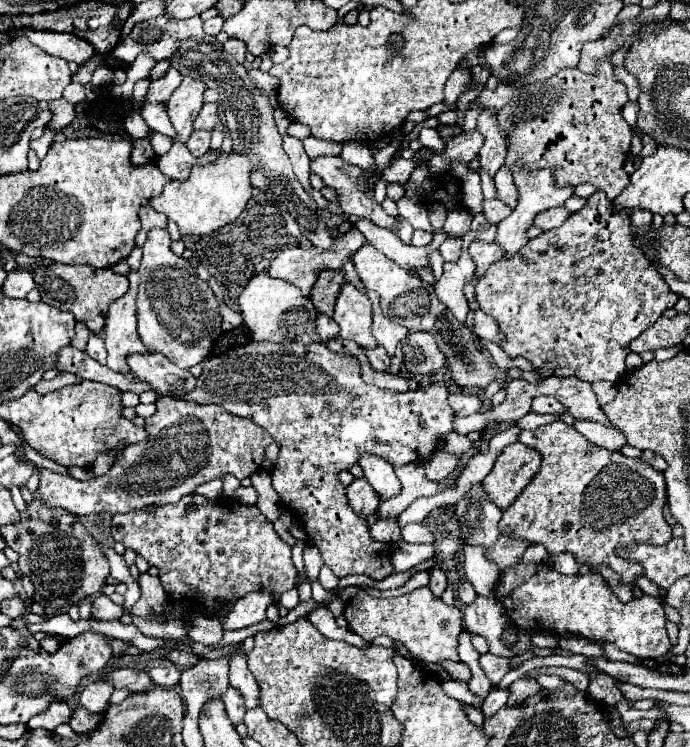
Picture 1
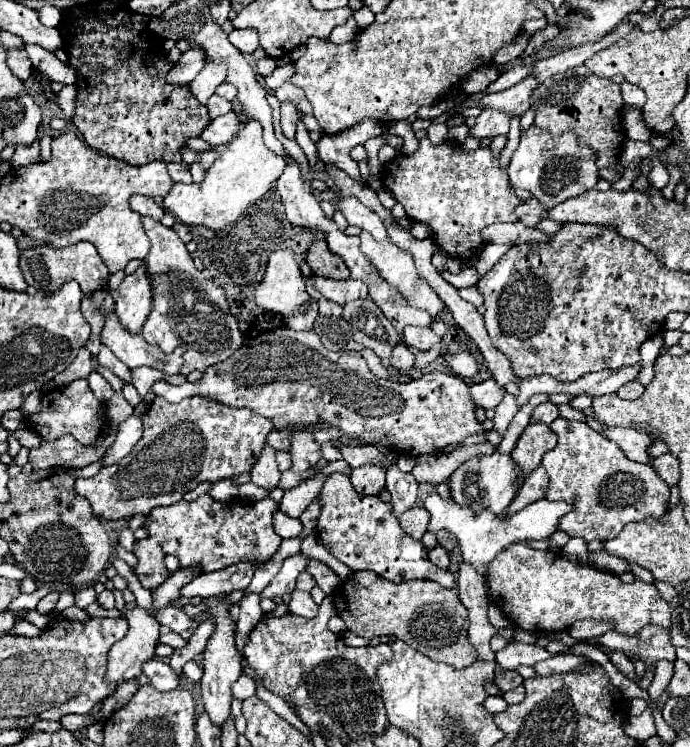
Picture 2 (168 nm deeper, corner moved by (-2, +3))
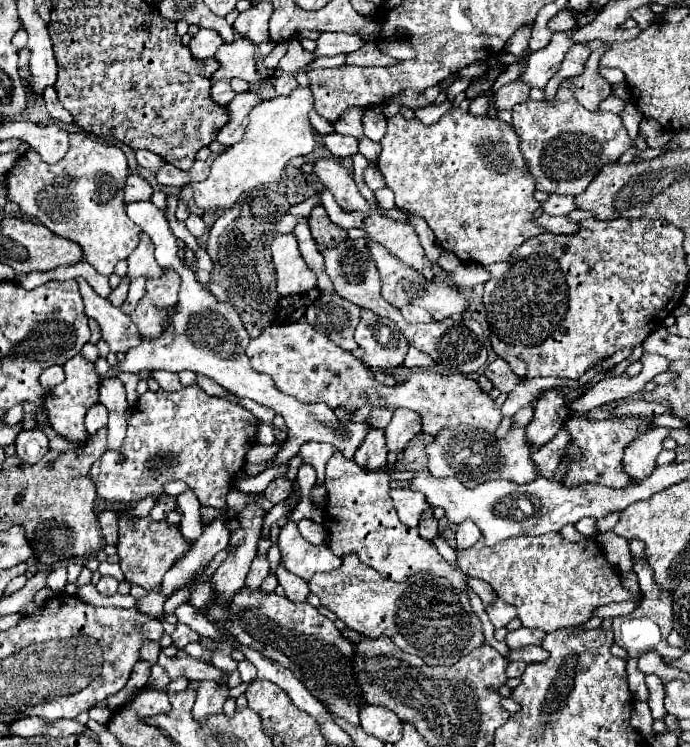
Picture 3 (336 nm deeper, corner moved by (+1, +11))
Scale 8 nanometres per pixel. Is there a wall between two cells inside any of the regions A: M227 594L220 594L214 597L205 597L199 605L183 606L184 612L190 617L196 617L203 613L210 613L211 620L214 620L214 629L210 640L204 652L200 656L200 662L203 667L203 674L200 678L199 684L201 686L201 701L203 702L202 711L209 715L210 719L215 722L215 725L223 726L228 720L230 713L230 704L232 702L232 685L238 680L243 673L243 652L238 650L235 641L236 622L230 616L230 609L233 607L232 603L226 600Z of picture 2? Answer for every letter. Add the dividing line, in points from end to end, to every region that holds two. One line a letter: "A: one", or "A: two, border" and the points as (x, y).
A: one

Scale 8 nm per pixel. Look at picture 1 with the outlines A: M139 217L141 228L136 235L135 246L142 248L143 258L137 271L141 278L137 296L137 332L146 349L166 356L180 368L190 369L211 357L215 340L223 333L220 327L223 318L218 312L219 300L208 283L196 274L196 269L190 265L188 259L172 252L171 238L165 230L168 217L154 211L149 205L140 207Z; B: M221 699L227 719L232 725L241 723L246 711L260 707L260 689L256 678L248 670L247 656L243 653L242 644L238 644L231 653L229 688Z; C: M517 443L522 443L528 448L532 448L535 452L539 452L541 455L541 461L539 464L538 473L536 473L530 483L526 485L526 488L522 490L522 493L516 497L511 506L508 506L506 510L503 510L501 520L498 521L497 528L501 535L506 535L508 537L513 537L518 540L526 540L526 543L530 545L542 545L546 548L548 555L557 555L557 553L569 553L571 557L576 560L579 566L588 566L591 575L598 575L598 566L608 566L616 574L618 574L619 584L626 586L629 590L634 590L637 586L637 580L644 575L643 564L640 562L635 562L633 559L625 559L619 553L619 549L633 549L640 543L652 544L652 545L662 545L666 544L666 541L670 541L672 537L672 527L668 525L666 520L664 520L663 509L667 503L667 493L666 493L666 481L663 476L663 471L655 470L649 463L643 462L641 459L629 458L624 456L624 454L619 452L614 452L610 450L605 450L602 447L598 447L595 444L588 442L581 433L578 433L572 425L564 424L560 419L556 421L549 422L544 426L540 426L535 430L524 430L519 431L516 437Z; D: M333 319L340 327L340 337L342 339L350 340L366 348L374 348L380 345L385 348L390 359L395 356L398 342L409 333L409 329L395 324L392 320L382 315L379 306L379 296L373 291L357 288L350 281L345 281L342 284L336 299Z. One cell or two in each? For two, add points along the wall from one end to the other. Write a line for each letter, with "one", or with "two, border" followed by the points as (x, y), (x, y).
A: two, border (164, 229), (152, 229), (140, 246)
B: two, border (229, 687), (231, 686), (241, 696), (242, 706), (246, 710)
C: one
D: two, border (363, 289), (372, 307), (371, 334), (379, 344)

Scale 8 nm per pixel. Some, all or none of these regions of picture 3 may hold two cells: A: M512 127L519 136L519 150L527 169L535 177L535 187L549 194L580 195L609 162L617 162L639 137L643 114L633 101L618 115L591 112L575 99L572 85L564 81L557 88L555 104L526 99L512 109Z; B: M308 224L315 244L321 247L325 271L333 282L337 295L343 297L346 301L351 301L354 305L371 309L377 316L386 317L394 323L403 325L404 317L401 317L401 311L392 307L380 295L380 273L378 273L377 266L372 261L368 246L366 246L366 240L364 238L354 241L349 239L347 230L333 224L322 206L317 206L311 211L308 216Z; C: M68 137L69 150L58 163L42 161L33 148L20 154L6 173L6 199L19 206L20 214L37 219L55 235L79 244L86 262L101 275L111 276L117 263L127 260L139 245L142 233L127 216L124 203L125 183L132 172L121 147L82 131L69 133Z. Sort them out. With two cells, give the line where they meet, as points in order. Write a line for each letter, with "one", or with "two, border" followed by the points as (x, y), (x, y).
A: two, border (618, 114), (624, 129), (633, 144)
B: two, border (348, 238), (334, 244), (321, 248)
C: one

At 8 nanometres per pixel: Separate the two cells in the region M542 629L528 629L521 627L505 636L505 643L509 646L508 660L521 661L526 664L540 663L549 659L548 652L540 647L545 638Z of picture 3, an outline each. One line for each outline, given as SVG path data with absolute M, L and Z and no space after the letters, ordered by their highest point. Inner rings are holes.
M521 627L516 631L511 631L505 636L505 643L508 649L521 649L527 646L541 646L545 638L545 631L542 629L528 629Z
M527 646L521 649L512 649L508 655L509 662L521 661L526 664L540 663L548 659L548 652L540 646Z

